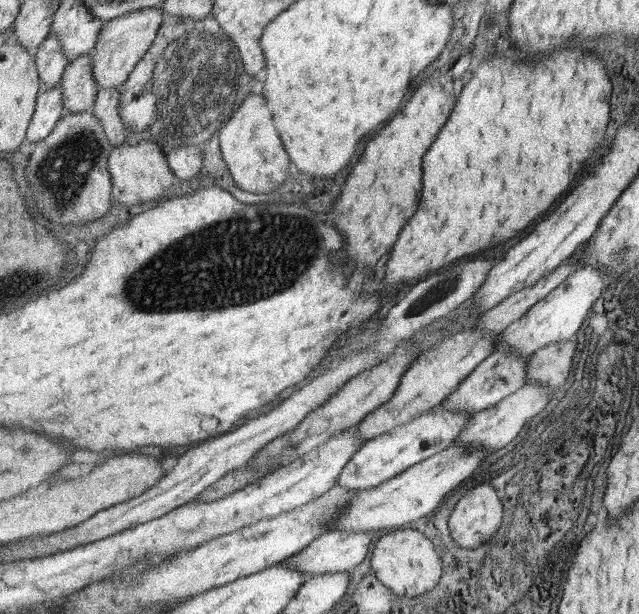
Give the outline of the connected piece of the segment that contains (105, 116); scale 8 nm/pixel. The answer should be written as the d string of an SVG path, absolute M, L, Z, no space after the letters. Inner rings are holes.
M119 88L100 89L97 101L91 111L99 116L99 122L103 124L105 135L109 142L118 147L123 145L127 138L127 126L121 114L121 92Z

